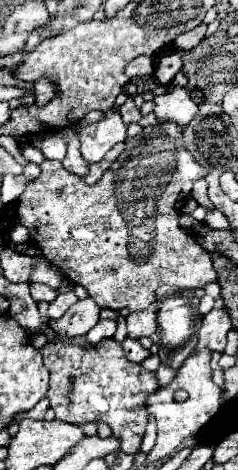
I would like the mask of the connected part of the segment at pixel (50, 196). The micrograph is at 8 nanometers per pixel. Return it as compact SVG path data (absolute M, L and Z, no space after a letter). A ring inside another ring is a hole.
M158 121L158 123L154 123L154 125L158 125L158 127L152 127L152 125L150 125L150 127L144 127L140 135L128 137L128 139L124 141L126 147L124 147L124 151L120 153L120 157L110 165L110 169L108 169L108 171L102 175L102 179L96 181L94 185L86 185L82 177L68 173L68 171L62 167L60 161L50 161L50 159L46 159L46 161L40 165L42 171L40 171L38 179L26 183L26 189L24 189L24 193L18 197L18 203L16 203L18 225L24 225L24 227L30 231L32 239L36 239L36 243L42 247L42 255L44 255L52 265L56 265L56 267L64 273L66 279L70 279L70 281L76 283L76 285L82 285L82 287L88 291L88 295L90 295L96 303L100 303L100 305L106 307L106 309L114 309L114 311L118 311L118 309L140 311L140 309L150 307L150 305L154 303L154 293L156 293L156 289L158 289L160 285L164 285L164 283L176 285L176 287L182 287L182 289L198 289L198 287L204 287L208 281L214 281L214 279L216 279L216 271L214 271L212 259L210 259L212 255L210 255L208 251L204 251L204 249L196 243L196 239L194 239L192 235L188 235L184 229L180 229L178 223L181 208L190 196L192 185L194 185L198 179L206 177L206 175L208 175L208 169L202 167L202 165L188 153L186 145L184 145L184 139L182 139L182 129L180 129L180 125L176 125L174 121Z

